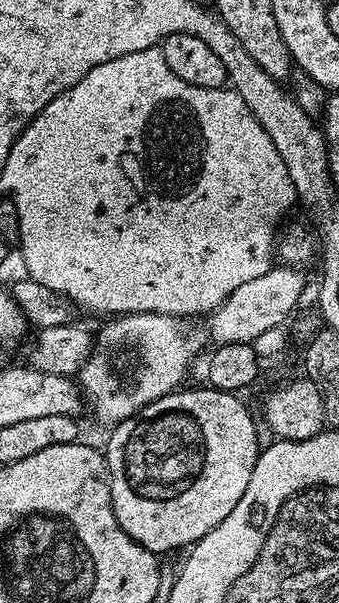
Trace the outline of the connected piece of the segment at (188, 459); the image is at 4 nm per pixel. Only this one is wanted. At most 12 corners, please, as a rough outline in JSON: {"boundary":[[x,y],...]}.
{"boundary":[[178,389],[110,430],[117,524],[198,543],[251,481],[257,423]]}

